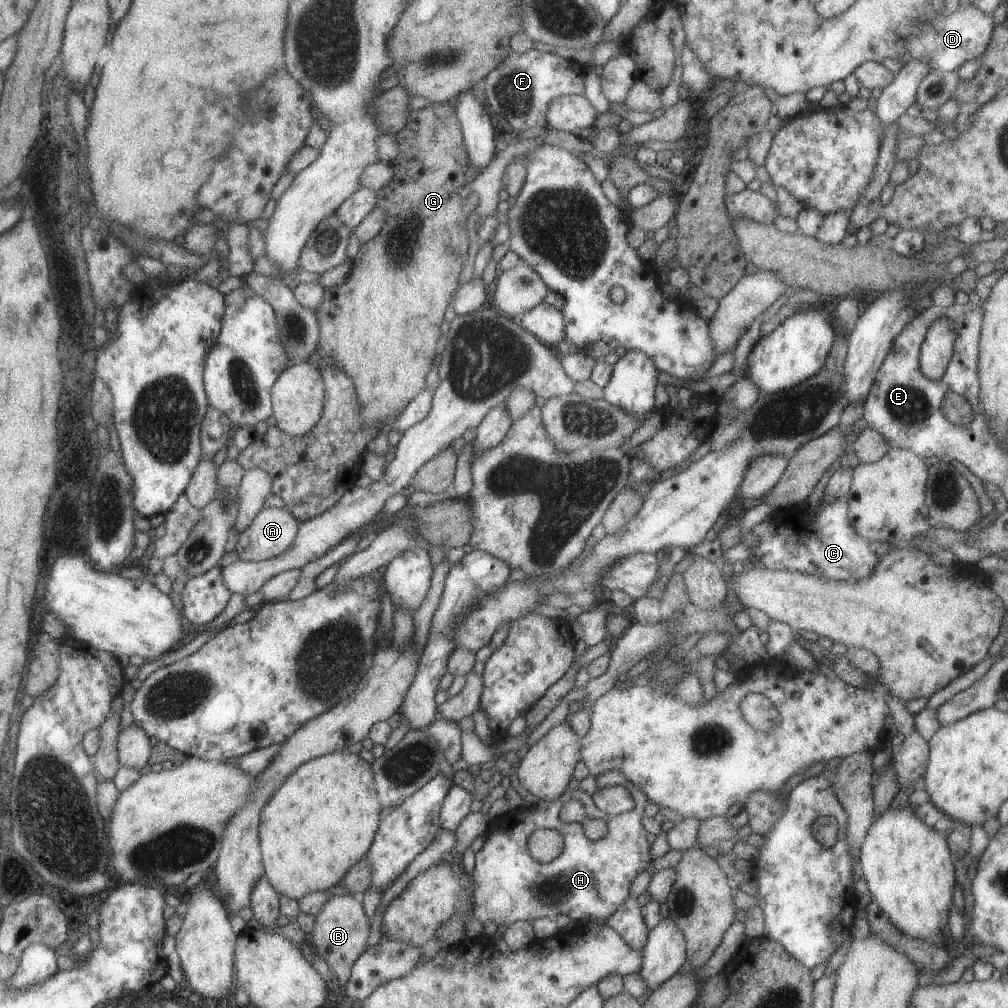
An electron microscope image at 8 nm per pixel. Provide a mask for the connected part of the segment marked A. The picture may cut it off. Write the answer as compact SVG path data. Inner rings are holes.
M261 507L235 543L238 560L255 562L281 554L293 542L298 523L284 507Z

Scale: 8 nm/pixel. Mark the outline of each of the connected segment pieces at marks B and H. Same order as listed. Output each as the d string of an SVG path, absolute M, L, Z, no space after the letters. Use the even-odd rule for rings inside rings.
M351 894L345 896L332 895L324 902L321 912L314 916L311 935L308 936L312 951L325 960L330 972L344 986L350 975L350 968L355 960L365 952L370 921L363 913L359 897Z
M609 771L597 778L599 784L607 787L625 787L634 802L634 807L627 812L616 815L606 815L601 812L592 801L591 796L581 790L566 790L558 799L546 802L543 807L529 807L508 810L501 818L495 818L490 824L482 847L474 854L474 867L471 874L468 874L461 867L459 858L440 859L431 864L423 872L415 875L397 897L393 898L381 914L380 932L381 936L389 940L401 941L412 947L421 947L422 944L431 941L434 949L443 945L437 939L435 931L443 922L449 918L459 918L465 922L469 918L475 918L479 922L493 922L495 925L508 925L515 921L534 921L539 917L555 919L557 914L565 914L575 923L588 919L607 919L615 912L615 909L627 897L631 881L640 872L645 871L652 862L649 857L649 846L645 839L646 831L641 824L643 807L648 802L646 796L639 792L639 789L631 784L619 771ZM568 800L579 800L585 809L585 818L601 818L606 822L606 835L594 842L583 836L581 823L565 823L559 819L559 810ZM537 829L555 829L561 833L563 839L562 851L548 863L540 863L531 858L528 851L527 841L529 835Z

